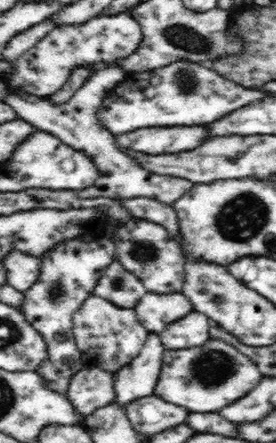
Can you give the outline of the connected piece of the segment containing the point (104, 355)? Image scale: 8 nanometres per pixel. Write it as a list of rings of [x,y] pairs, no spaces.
[[[94,294],[89,296],[74,313],[72,332],[83,357],[89,367],[97,366],[112,374],[137,357],[150,332],[139,321],[136,311],[122,309],[113,302]]]

